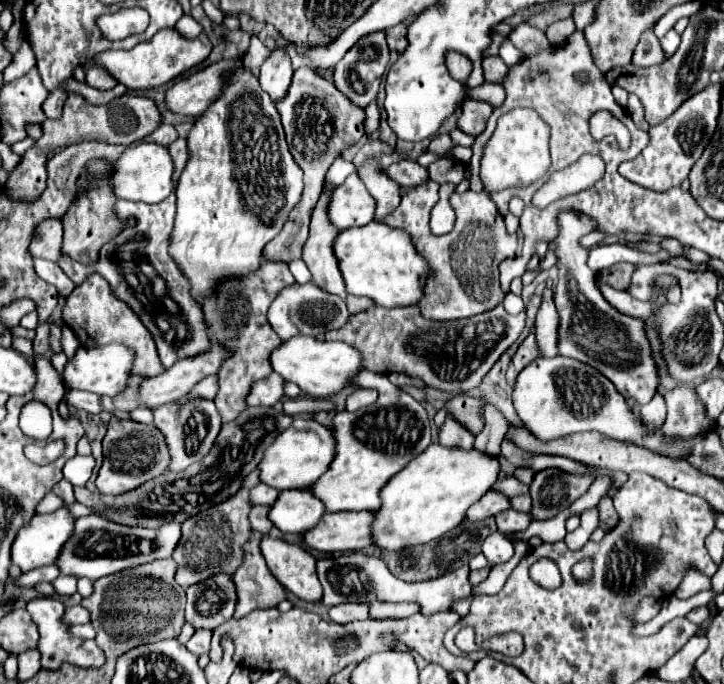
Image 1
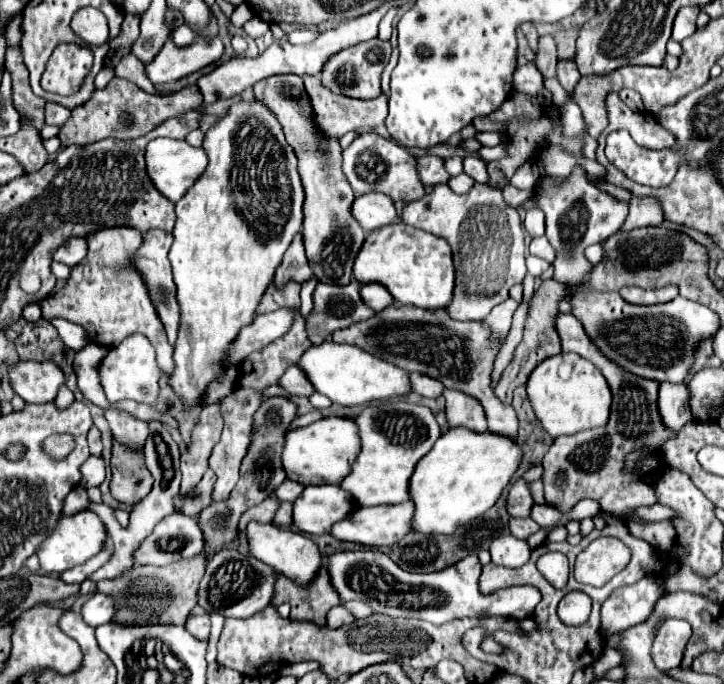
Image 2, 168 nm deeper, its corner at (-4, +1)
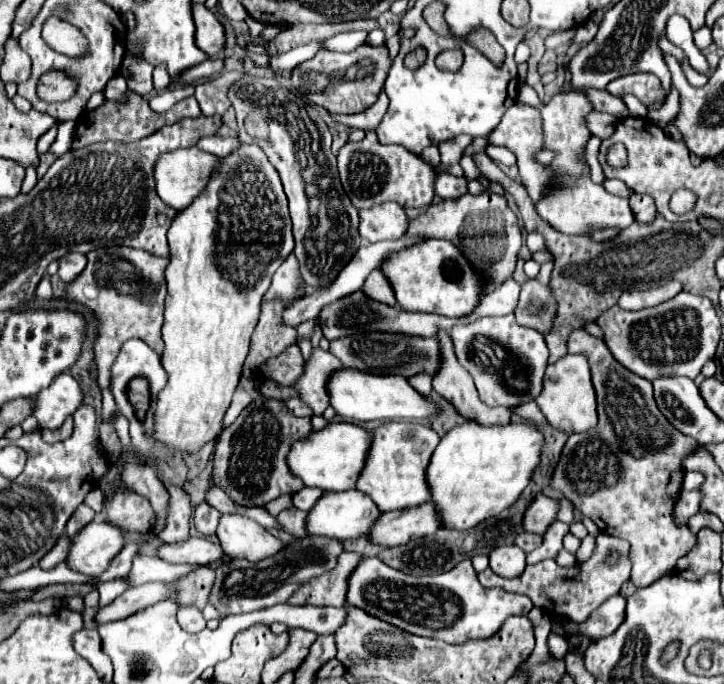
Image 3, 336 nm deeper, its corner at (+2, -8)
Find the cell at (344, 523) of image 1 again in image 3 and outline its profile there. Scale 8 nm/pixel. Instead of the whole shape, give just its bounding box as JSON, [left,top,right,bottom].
[369,502,443,546]

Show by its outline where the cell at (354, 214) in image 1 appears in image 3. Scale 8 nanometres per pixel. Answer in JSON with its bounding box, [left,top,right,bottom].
[359,202,409,242]

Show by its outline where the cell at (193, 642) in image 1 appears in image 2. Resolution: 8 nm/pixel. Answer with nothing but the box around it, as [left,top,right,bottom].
[185,615,211,641]

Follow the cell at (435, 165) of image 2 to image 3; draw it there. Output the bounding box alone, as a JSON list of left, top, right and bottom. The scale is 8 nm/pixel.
[435,168,467,198]

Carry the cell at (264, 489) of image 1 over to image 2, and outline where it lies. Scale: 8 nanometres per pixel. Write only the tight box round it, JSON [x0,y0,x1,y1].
[275,479,303,503]

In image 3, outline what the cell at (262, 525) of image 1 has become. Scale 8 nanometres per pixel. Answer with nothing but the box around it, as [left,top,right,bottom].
[277,506,307,538]

